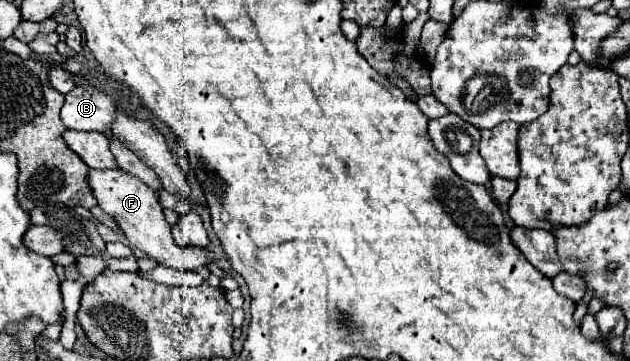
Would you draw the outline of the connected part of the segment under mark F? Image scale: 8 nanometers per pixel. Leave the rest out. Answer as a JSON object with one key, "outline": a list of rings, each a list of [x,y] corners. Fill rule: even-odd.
{"outline":[[[114,168],[114,170],[90,170],[88,184],[92,188],[94,198],[98,200],[98,206],[116,220],[116,224],[126,234],[130,244],[134,248],[138,248],[140,252],[152,256],[158,264],[178,268],[178,270],[192,270],[196,266],[208,266],[212,262],[204,248],[178,248],[174,244],[170,226],[164,220],[164,212],[162,212],[162,206],[158,202],[156,192],[146,188],[142,184],[142,180],[136,180],[136,176],[126,174],[118,168]]]}

